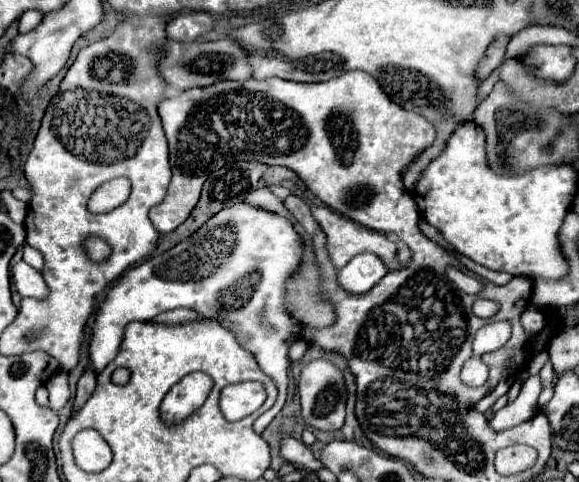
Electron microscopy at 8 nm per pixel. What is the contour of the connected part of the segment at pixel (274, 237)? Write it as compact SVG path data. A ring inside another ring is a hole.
M234 203L230 207L224 207L218 215L214 215L210 221L206 221L192 237L178 243L176 247L172 247L166 253L150 257L146 263L142 263L138 267L132 267L128 273L124 273L124 277L120 277L118 281L112 283L106 297L98 305L96 319L92 325L92 335L88 341L88 355L90 355L88 369L94 373L100 373L116 357L120 343L122 343L124 327L130 321L150 321L150 319L154 319L154 315L158 315L166 309L194 307L200 313L200 317L216 319L224 327L234 331L238 343L256 357L258 367L268 377L272 377L272 381L276 383L278 399L276 399L274 407L268 409L266 413L262 413L254 421L254 431L262 433L270 425L270 421L282 411L284 401L286 401L288 365L290 365L288 347L298 339L300 323L286 313L286 309L282 305L282 297L284 297L284 281L298 269L300 257L302 257L302 239L294 231L294 227L288 219L278 217L268 211L262 211L262 209L256 209L246 203Z

